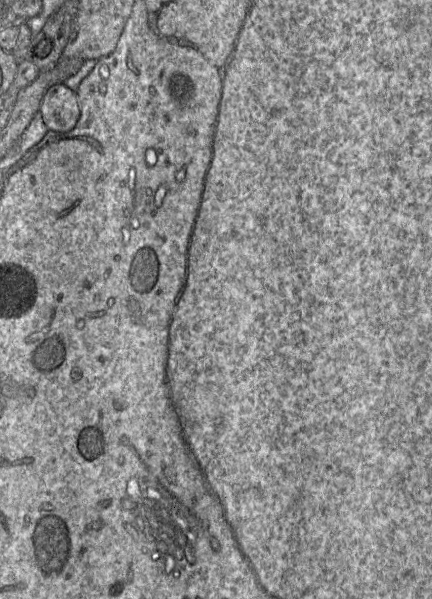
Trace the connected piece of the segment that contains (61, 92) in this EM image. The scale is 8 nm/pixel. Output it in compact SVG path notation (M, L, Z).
M63 83L50 86L42 98L39 112L49 130L61 133L71 131L80 117L76 92Z

